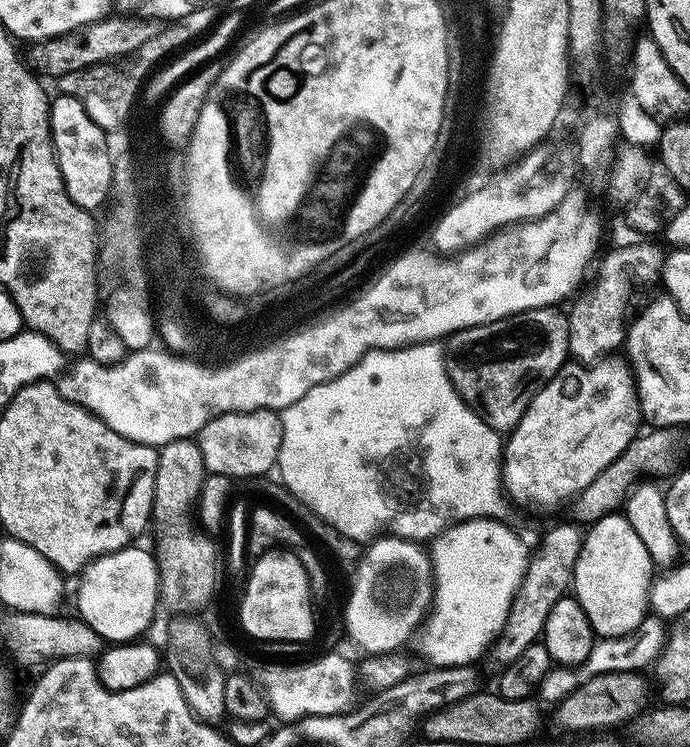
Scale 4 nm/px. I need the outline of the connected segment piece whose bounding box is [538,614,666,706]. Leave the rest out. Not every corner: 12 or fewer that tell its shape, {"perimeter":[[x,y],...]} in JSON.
{"perimeter":[[655,614],[630,634],[600,638],[586,662],[554,666],[539,695],[552,706],[598,674],[644,672],[666,643]]}

